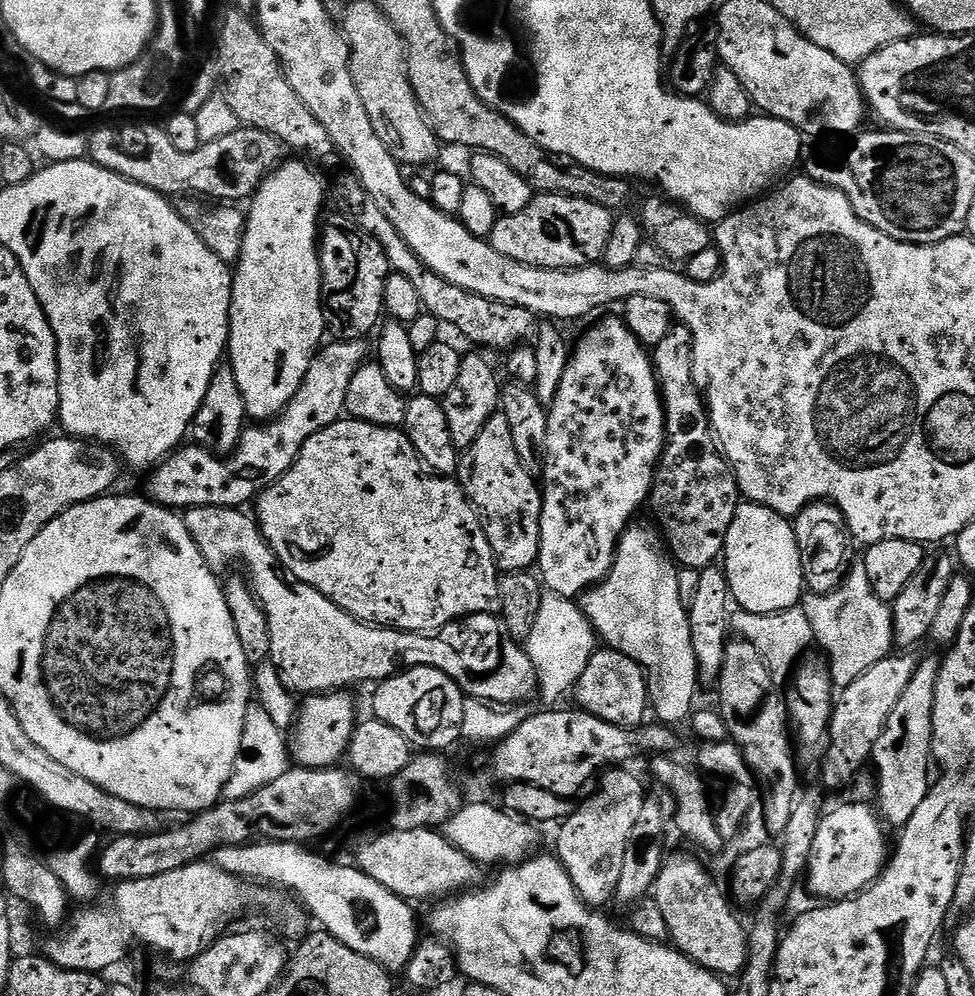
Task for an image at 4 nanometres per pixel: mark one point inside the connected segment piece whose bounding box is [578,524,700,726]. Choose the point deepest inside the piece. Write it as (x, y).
(636, 609)

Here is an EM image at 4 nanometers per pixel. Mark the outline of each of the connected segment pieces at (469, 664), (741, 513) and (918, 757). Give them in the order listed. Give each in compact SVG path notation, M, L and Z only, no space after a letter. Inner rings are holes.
M202 506L190 508L183 513L182 519L190 538L198 546L202 558L213 570L232 568L241 564L245 568L246 579L256 601L260 603L270 628L270 662L284 687L293 694L323 694L347 689L347 684L364 684L367 680L379 682L397 676L406 668L437 668L442 670L464 693L473 700L483 700L497 706L516 706L528 695L537 691L535 668L525 649L513 640L504 630L503 623L492 612L479 612L465 616L463 620L448 624L439 634L426 632L400 632L397 628L377 628L364 624L346 614L330 598L306 586L301 580L291 579L284 571L274 550L264 540L260 526L247 511L240 508L219 508Z
M741 503L726 534L722 569L737 609L774 614L797 607L806 592L804 567L793 521L761 504Z
M928 656L925 660L921 659L914 670L914 678L910 678L910 686L906 686L906 690L902 690L902 698L898 698L898 706L894 706L894 710L890 710L890 718L886 718L886 726L882 730L882 738L878 738L878 742L872 751L871 763L876 764L876 784L880 787L880 808L878 804L878 812L881 817L889 825L890 823L896 827L896 830L903 829L905 824L910 822L910 818L914 818L914 810L918 810L918 806L922 806L922 798L926 798L928 789L930 787L930 775L928 776L928 767L933 767L934 761L932 759L932 711L934 710L934 694L938 686L938 674L940 673L941 661L935 660L934 657Z

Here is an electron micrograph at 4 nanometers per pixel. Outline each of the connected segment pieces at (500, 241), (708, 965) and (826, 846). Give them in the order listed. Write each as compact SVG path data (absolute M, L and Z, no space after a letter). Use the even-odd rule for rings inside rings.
M555 194L537 195L518 214L501 215L492 230L490 242L498 254L535 268L587 268L597 263L610 242L614 216L607 208L589 200Z
M669 855L664 860L650 892L658 902L658 910L662 910L662 918L666 918L668 940L677 952L683 952L696 964L701 964L703 968L715 972L721 978L739 977L748 963L748 933L745 925L740 925L739 918L732 913L733 905L729 897L720 893L720 888L712 881L711 874L694 857Z
M844 804L830 812L818 826L808 859L806 881L814 895L825 896L825 901L835 902L858 896L865 888L875 884L890 859L890 847L884 837L885 825L873 805L871 808L868 804Z

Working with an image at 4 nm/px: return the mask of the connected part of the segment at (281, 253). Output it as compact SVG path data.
M285 159L273 168L251 196L249 208L246 208L240 257L234 265L232 277L226 356L234 370L234 378L238 378L238 390L242 390L248 415L256 422L267 422L279 416L290 398L298 394L312 359L320 351L326 336L318 247L322 231L320 211L326 207L326 184L312 173L315 171L303 159L295 159Z

